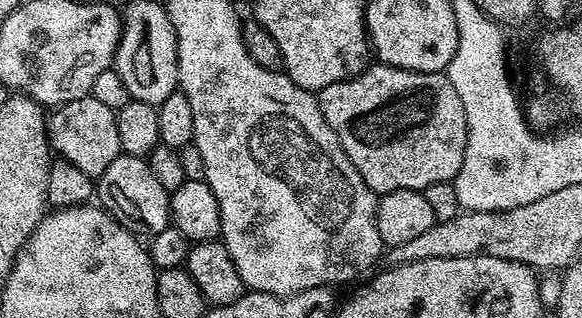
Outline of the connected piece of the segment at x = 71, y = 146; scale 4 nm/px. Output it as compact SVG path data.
M92 94L61 105L48 117L47 133L50 149L60 159L71 162L83 174L94 178L103 174L115 158L122 155L119 146L119 130L115 126L116 111L111 106L103 106Z

